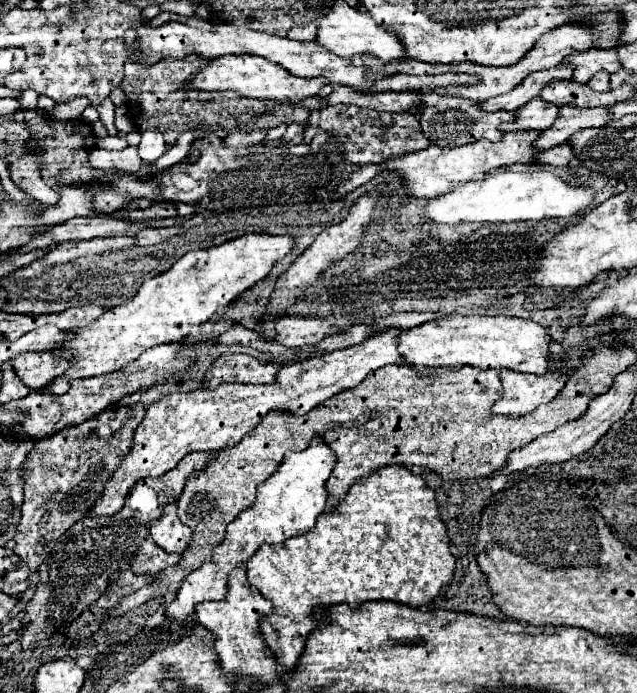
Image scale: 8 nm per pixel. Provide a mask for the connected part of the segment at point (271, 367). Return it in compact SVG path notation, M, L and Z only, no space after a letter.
M225 352L221 354L213 366L211 372L207 372L201 380L203 388L217 388L219 384L271 384L275 382L275 374L281 368L281 364L275 362L261 362L247 354L235 354Z

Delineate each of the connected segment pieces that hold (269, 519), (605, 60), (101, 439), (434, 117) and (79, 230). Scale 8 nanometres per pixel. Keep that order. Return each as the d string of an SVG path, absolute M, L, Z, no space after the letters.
M319 432L313 436L311 446L305 448L303 452L289 452L285 454L281 466L271 474L263 484L257 486L257 498L255 504L247 510L243 510L237 520L233 520L227 530L223 542L213 550L211 562L205 562L205 566L197 568L185 582L181 584L175 600L167 608L167 616L185 622L195 618L195 604L203 600L221 600L225 598L225 588L227 588L227 576L229 572L239 564L247 562L255 550L261 544L281 544L291 536L299 536L309 532L315 526L315 520L321 512L325 512L327 506L327 488L325 482L329 474L335 468L337 456L331 452L327 442Z
M587 50L587 52L577 52L571 54L569 58L565 58L563 64L571 64L573 66L573 82L579 84L587 84L591 80L593 74L597 74L599 70L605 72L615 72L619 68L617 62L617 50Z
M143 404L117 406L103 410L97 418L89 418L81 426L69 426L45 442L37 442L23 466L25 500L21 506L21 522L13 536L13 554L27 562L31 572L37 572L49 550L75 522L87 516L103 484L117 470L121 460L129 454L133 432L145 416Z
M441 96L435 106L423 108L419 118L421 118L419 120L421 122L421 132L431 142L435 142L437 146L461 146L461 144L469 144L480 139L498 142L502 139L503 134L493 124L499 126L503 122L511 122L515 118L515 114L503 110L503 112L495 112L495 114L479 114L480 119L477 120L475 112L471 112L471 100L455 98L455 96Z
M97 216L97 218L69 218L69 222L63 222L61 226L53 226L53 230L49 230L49 234L41 234L41 238L33 238L33 242L29 242L29 246L19 246L17 252L25 254L25 252L31 252L37 248L57 246L61 242L89 240L89 238L97 238L97 236L105 236L105 234L133 236L141 228L145 228L145 226L139 222L101 218L101 216Z

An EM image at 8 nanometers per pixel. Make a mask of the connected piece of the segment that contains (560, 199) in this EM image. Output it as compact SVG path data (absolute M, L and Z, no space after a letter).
M501 172L487 174L481 180L463 182L447 194L431 198L423 208L423 216L437 224L461 222L519 222L543 218L575 218L585 212L593 200L591 188L569 186L551 172Z

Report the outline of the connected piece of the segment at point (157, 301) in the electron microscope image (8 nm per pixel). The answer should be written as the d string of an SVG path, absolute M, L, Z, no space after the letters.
M247 234L221 246L187 252L171 270L143 282L135 298L113 310L107 310L89 326L67 330L75 336L69 338L63 346L55 348L55 356L61 360L69 360L71 364L61 376L53 378L43 388L43 392L61 396L77 378L115 372L137 360L147 348L179 342L189 334L193 326L207 322L215 312L231 304L241 292L263 280L273 264L289 254L291 248L291 236Z

